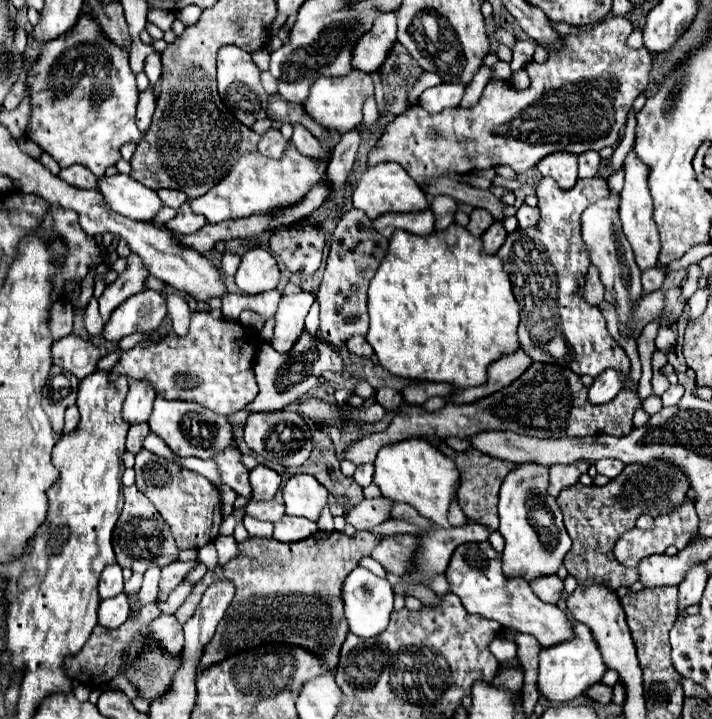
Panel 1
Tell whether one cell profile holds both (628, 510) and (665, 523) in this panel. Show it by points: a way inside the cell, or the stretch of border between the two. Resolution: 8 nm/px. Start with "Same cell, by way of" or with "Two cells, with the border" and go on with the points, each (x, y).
Two cells, with the border (653, 517), (659, 516), (661, 513), (668, 513), (671, 509), (674, 509), (678, 504), (681, 504), (681, 501), (684, 501), (687, 497)

